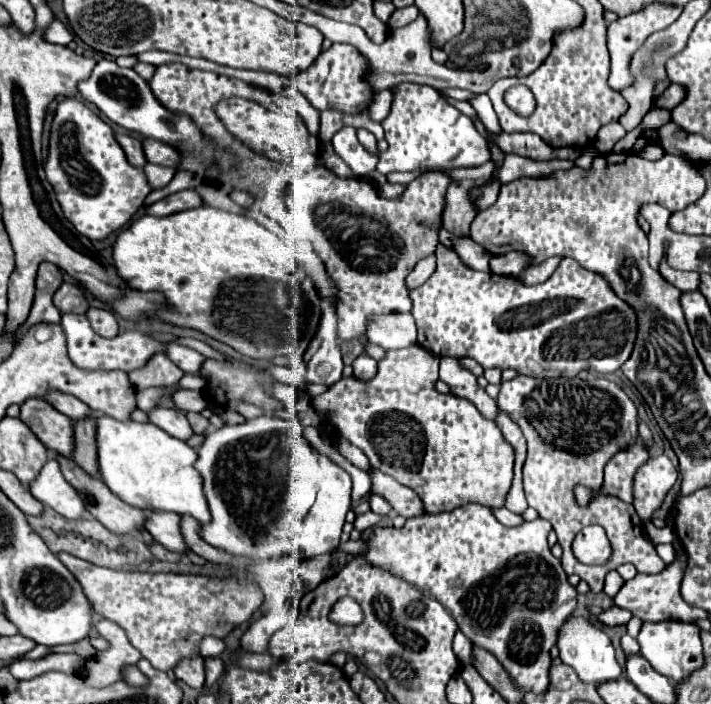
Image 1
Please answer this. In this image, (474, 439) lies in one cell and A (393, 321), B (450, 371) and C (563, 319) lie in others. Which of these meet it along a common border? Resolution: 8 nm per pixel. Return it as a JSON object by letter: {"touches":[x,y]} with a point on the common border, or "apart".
{"A":{"touches":[402,348]},"B":{"touches":[473,404]},"C":{"touches":[428,350]}}

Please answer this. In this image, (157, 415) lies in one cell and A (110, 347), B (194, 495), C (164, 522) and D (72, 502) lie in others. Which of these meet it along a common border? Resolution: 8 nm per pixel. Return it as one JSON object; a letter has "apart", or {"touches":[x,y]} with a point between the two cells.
{"A":"apart","B":{"touches":[166,432]},"C":"apart","D":"apart"}

